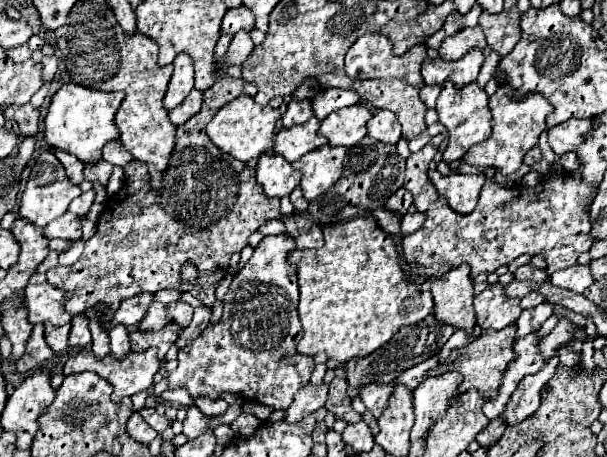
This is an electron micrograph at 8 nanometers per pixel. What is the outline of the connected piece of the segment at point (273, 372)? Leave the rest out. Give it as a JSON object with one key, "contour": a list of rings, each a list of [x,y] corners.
{"contour":[[[290,234],[264,236],[262,242],[254,248],[248,264],[234,276],[226,296],[224,296],[224,314],[216,326],[208,326],[188,348],[178,352],[178,368],[170,372],[170,388],[186,388],[192,398],[210,396],[220,398],[222,392],[232,392],[248,400],[272,406],[276,410],[286,410],[294,394],[310,382],[314,370],[314,358],[298,354],[296,346],[302,340],[302,324],[298,318],[298,278],[296,266],[288,262],[288,254],[296,248],[296,242]]]}

